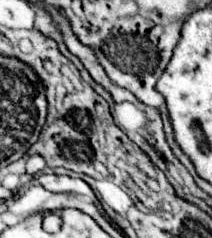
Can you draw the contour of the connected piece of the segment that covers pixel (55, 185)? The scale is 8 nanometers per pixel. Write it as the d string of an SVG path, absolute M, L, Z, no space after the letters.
M42 174L38 178L32 178L32 184L42 184L48 190L54 192L76 192L82 196L88 196L90 200L98 200L94 190L82 180L82 178L70 178L70 176L56 176L56 174Z

